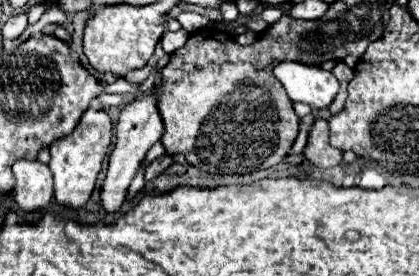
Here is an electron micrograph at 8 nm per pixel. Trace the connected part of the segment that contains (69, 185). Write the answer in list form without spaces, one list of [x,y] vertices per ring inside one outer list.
[[[88,108],[80,122],[76,124],[74,132],[58,138],[52,146],[50,146],[50,170],[54,174],[54,202],[56,204],[64,204],[64,206],[72,206],[72,208],[80,208],[88,202],[98,172],[102,168],[102,160],[110,148],[112,142],[112,120],[104,110],[96,110],[96,108]]]

